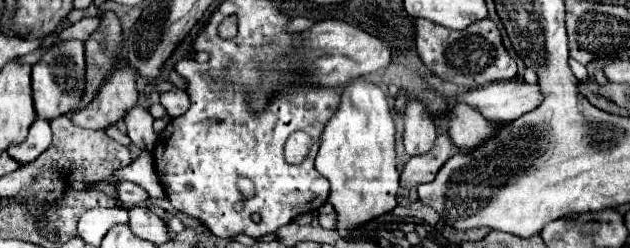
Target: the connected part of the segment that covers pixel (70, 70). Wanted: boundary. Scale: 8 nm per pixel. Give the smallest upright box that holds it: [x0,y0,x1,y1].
[33,39,85,119]

